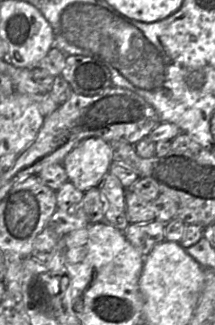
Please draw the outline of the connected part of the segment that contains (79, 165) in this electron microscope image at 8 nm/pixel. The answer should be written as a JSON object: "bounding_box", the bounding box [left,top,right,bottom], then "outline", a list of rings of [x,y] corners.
{"bounding_box":[62,137,112,192],"outline":[[[91,137],[81,141],[65,157],[62,166],[78,190],[86,192],[99,185],[109,172],[112,150],[108,142]]]}

